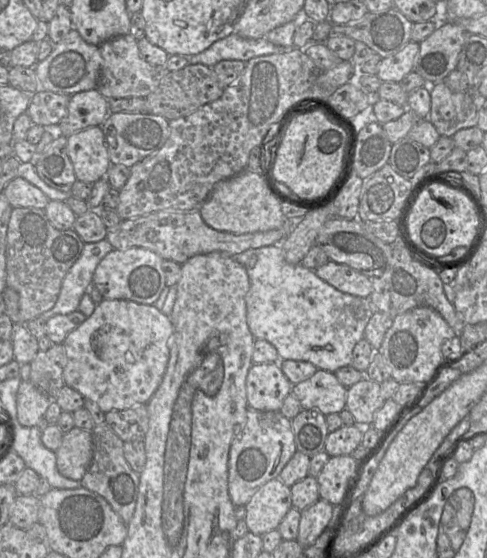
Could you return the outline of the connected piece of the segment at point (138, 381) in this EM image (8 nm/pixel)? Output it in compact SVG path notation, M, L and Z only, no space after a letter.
M104 299L62 343L66 351L64 384L95 402L104 413L147 404L166 371L172 335L171 318L153 304Z

